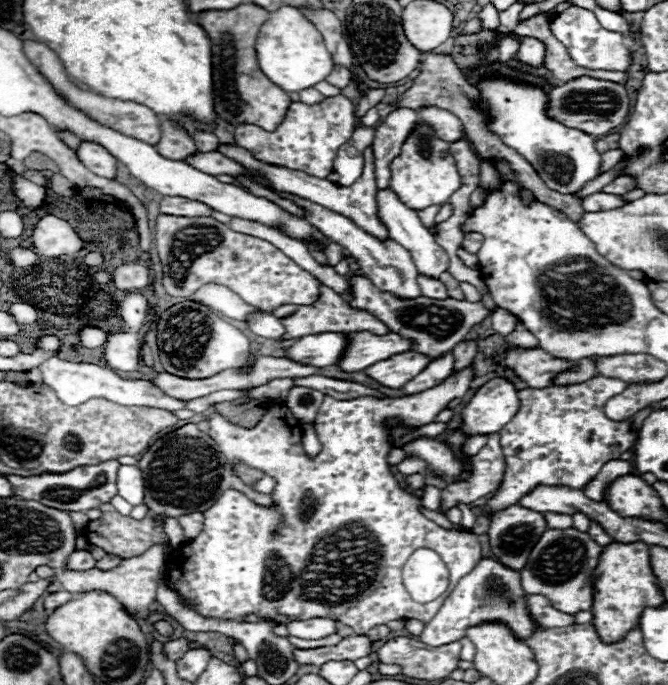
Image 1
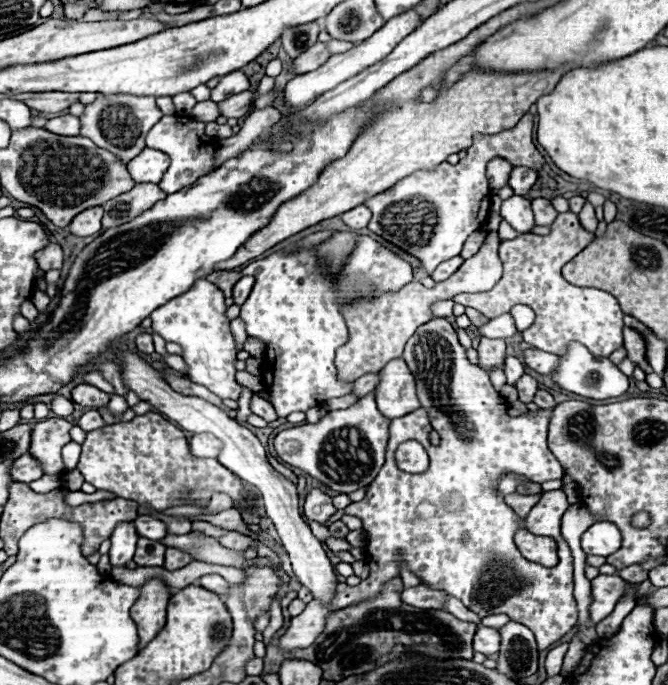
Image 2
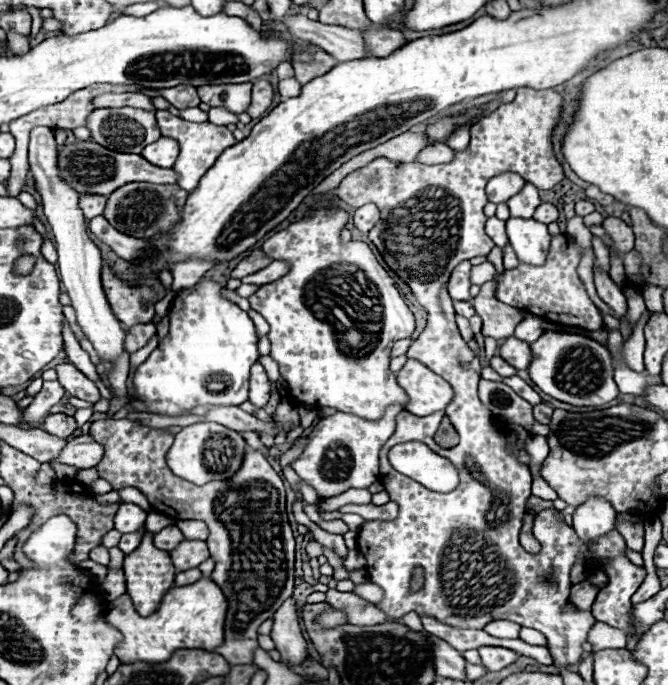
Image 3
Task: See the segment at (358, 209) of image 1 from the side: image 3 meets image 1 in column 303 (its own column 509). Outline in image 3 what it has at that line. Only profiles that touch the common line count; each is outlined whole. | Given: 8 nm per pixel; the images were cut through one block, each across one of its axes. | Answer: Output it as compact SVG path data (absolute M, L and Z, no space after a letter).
M502 172L488 180L486 194L488 194L490 202L500 204L500 202L506 202L508 198L512 198L516 192L520 192L522 186L524 186L524 178L520 178L514 172Z

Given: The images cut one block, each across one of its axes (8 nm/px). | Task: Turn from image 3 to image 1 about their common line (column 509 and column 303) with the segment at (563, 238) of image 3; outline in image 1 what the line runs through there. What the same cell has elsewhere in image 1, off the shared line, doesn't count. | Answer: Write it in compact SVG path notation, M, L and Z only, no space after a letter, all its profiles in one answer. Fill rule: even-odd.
M162 216L156 220L156 230L154 230L154 242L158 256L164 266L164 288L168 294L176 296L192 296L202 284L214 282L228 286L232 292L236 292L246 304L262 310L262 312L274 312L282 304L312 304L318 298L318 280L302 270L296 262L292 262L288 256L284 256L276 246L270 242L264 242L260 238L252 238L240 232L230 230L226 224L216 222L214 218L170 218ZM232 256L238 256L238 260L232 260Z

